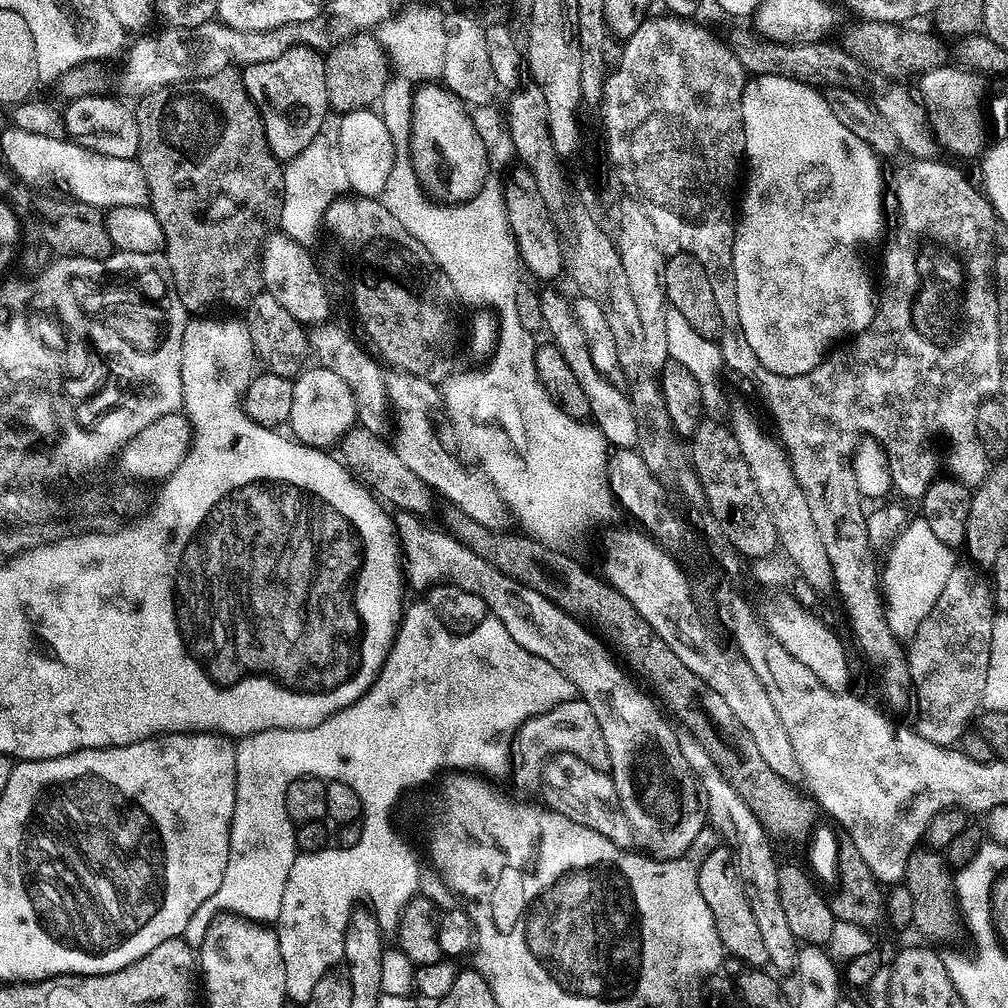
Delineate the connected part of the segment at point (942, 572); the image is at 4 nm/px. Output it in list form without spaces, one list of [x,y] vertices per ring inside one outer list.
[[[923,518],[909,519],[891,544],[892,549],[888,552],[888,592],[886,588],[888,625],[893,636],[911,638],[918,630],[922,618],[926,618],[930,598],[935,597],[938,586],[950,578],[954,567],[954,552],[946,546],[946,542],[938,542],[934,530],[930,530],[930,522]]]

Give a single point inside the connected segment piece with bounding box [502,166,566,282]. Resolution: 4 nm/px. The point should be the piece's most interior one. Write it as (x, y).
(534, 232)

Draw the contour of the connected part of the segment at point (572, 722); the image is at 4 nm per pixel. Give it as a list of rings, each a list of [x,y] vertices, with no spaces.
[[[573,698],[555,704],[545,712],[528,717],[516,729],[510,740],[510,781],[513,786],[520,792],[539,793],[540,773],[544,770],[545,760],[560,752],[569,752],[595,768],[610,769],[610,754],[606,750],[606,738],[602,738],[602,726],[585,700]]]

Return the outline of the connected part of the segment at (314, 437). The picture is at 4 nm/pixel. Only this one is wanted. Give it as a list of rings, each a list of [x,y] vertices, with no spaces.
[[[319,366],[310,368],[295,377],[294,406],[290,406],[288,424],[292,428],[291,435],[299,443],[307,444],[310,448],[328,450],[331,444],[339,445],[357,427],[356,399],[350,386],[346,386],[346,382],[342,382],[342,378],[334,374],[334,370]]]

